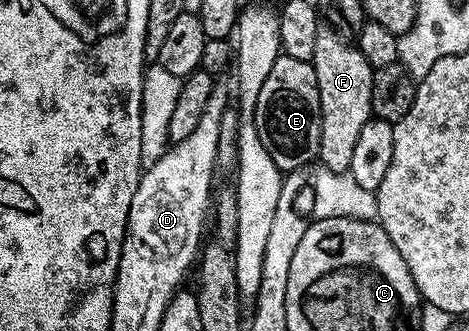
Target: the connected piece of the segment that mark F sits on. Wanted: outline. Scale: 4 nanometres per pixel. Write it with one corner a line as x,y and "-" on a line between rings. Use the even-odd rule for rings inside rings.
328,25
318,26
315,53
311,60
315,81
319,85
321,132
319,133
320,166
327,171
348,172
359,132
373,115
371,109
371,81
375,68
350,40
345,39

